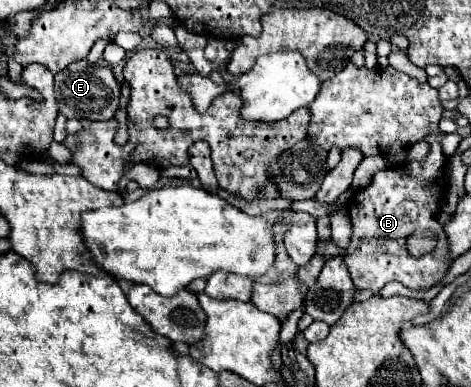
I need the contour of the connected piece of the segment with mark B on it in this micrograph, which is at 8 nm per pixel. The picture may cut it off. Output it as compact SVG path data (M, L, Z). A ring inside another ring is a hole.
M442 131L426 135L430 145L428 155L422 161L408 161L404 165L388 167L372 177L372 183L360 189L348 203L348 215L352 221L352 237L346 247L344 263L352 275L356 289L370 289L378 293L386 283L398 281L414 291L426 291L440 283L448 273L454 257L450 255L450 241L438 223L438 211L448 191L446 163L440 137ZM416 229L432 229L438 235L438 245L430 255L414 259L406 249L406 237Z

